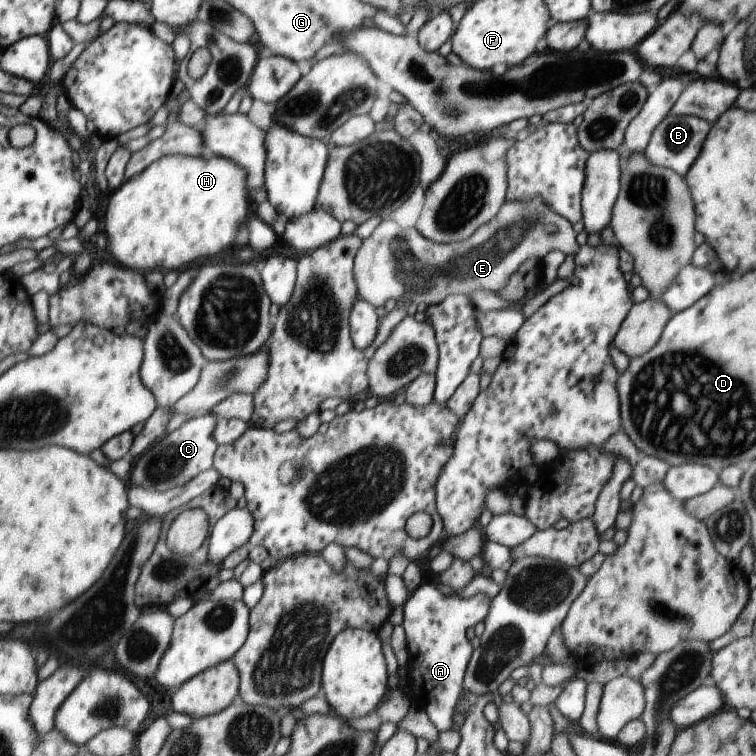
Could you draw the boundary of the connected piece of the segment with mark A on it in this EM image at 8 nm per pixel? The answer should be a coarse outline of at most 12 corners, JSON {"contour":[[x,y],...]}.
{"contour":[[421,584],[402,606],[404,696],[451,726],[491,598]]}

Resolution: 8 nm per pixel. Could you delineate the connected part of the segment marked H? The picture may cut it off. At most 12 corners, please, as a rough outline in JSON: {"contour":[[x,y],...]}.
{"contour":[[163,157],[101,220],[119,264],[180,272],[235,246],[248,171]]}

